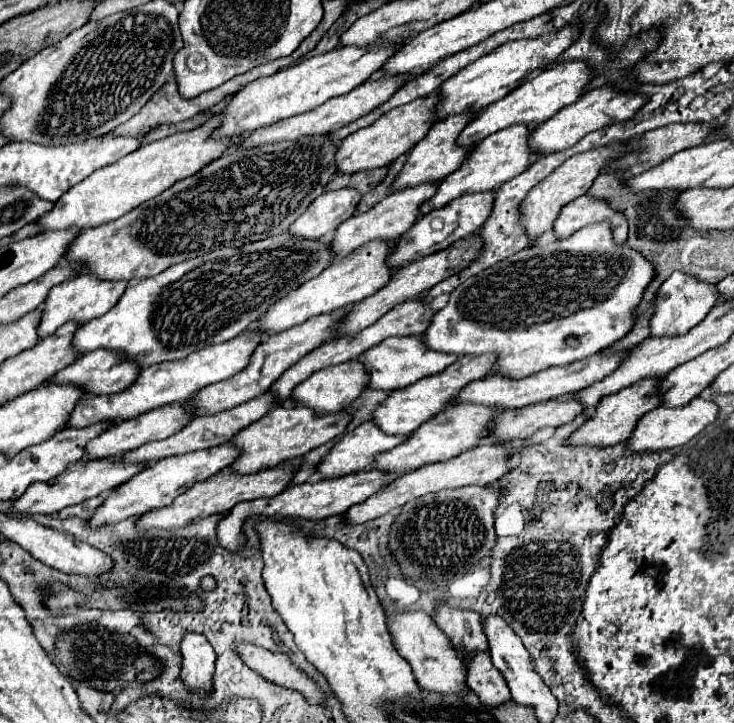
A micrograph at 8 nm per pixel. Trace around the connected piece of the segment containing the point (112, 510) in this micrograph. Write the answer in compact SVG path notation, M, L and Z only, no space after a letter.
M222 444L208 450L198 450L192 454L180 454L180 456L168 456L160 462L152 462L148 468L144 468L140 474L118 486L106 502L96 510L92 516L92 526L108 524L108 522L120 522L130 516L142 516L148 510L158 510L164 506L170 506L178 494L188 490L192 484L202 482L210 478L212 474L228 468L236 458L240 458L240 450L234 444Z

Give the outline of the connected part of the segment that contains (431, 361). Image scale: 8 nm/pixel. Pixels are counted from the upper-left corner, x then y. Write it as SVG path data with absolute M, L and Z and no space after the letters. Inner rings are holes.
M394 336L394 338L380 342L378 346L366 350L360 356L366 370L370 372L370 388L378 388L378 390L406 388L406 386L414 384L416 380L444 372L456 358L458 358L456 354L444 354L444 352L428 350L428 346L424 346L422 336L404 336L404 338Z

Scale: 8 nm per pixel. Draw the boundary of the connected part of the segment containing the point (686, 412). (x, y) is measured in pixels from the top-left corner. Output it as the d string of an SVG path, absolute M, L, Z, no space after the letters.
M702 396L694 398L684 408L676 408L676 410L668 410L668 406L658 406L640 418L638 426L628 438L628 448L636 452L644 452L644 450L666 450L674 446L684 446L688 440L692 440L698 432L702 432L708 424L716 420L718 420L718 404Z

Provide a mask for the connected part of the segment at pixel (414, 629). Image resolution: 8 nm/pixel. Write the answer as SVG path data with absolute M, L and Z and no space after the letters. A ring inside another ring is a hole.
M422 610L396 614L396 616L388 618L388 630L390 630L392 642L398 650L398 654L404 660L408 660L408 664L412 666L414 678L422 690L432 690L432 692L440 692L440 694L458 694L458 692L468 690L468 686L464 682L464 676L466 676L464 662L460 660L458 652L454 650L450 638L434 624L434 620L428 614L424 614Z

